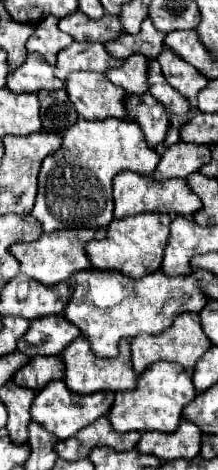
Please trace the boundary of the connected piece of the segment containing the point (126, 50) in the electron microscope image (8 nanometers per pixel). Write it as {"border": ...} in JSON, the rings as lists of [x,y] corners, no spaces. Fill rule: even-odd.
{"border":[[[145,19],[137,35],[121,35],[117,39],[117,45],[123,45],[123,51],[111,51],[111,55],[117,59],[125,59],[131,53],[141,53],[155,59],[163,49],[163,39],[165,35],[155,29],[151,19]]]}

